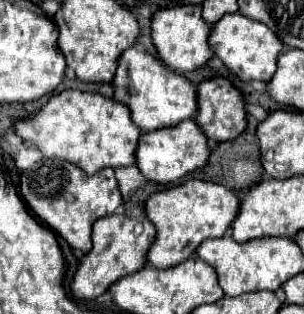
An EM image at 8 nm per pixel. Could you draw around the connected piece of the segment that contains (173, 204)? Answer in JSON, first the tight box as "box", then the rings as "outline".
{"box":[145,179,239,269],"outline":[[[187,179],[177,187],[153,193],[145,201],[145,217],[155,225],[157,235],[147,251],[147,263],[157,269],[169,269],[183,263],[205,239],[223,237],[235,219],[237,209],[239,197],[233,191],[201,179]]]}

